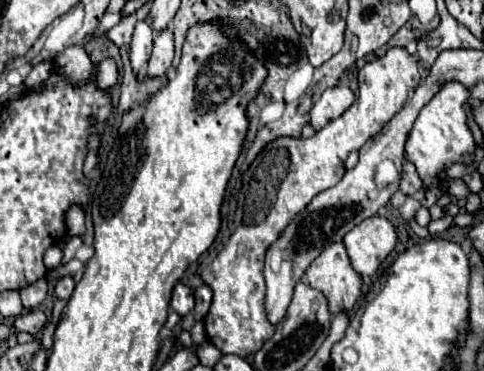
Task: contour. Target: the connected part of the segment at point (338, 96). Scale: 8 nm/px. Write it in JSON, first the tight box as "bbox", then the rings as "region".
{"bbox":[311,85,355,131],"region":[[[337,85],[337,87],[325,89],[321,99],[311,109],[313,129],[319,131],[319,127],[325,127],[331,119],[337,119],[339,115],[343,115],[343,111],[347,111],[347,107],[351,107],[353,101],[355,101],[355,95],[351,93],[349,87]]]}

